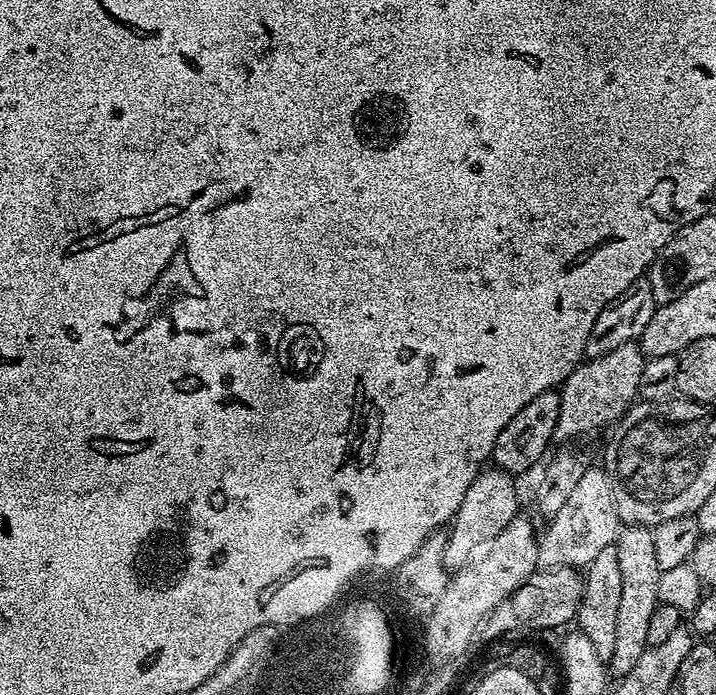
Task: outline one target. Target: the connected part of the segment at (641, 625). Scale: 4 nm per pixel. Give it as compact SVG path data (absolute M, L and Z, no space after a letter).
M630 524L621 527L616 537L618 550L618 570L622 574L622 598L618 601L618 618L614 618L614 650L607 657L606 664L611 675L623 678L634 670L638 658L649 648L646 633L650 630L650 618L654 614L658 598L660 567L654 555L652 528L643 524Z

